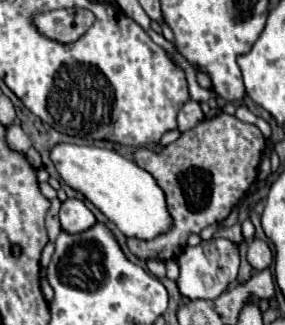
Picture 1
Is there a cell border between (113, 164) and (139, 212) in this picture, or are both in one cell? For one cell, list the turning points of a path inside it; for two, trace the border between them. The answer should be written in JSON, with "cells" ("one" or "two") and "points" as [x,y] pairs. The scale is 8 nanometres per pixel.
{"cells":"one","points":[[120,188]]}

